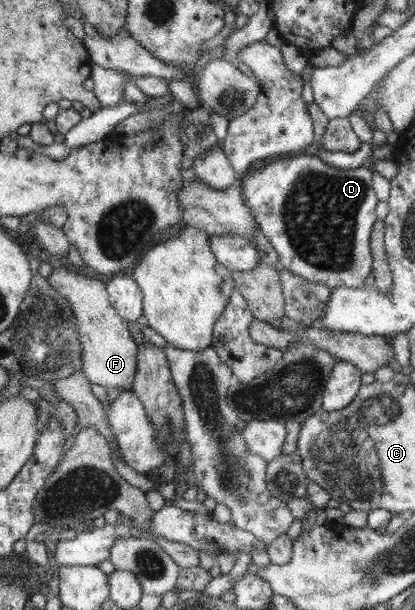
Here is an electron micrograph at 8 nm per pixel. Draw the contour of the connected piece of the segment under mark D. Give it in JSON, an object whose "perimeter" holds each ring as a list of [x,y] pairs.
{"perimeter":[[[299,154],[296,157],[276,159],[246,176],[238,177],[246,205],[254,211],[260,232],[267,236],[286,270],[309,284],[319,283],[327,288],[363,288],[373,272],[374,258],[370,236],[376,222],[376,204],[372,167],[367,164],[352,169],[342,169],[320,160],[316,155]]]}

